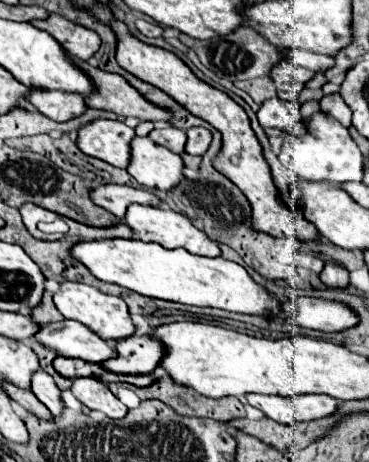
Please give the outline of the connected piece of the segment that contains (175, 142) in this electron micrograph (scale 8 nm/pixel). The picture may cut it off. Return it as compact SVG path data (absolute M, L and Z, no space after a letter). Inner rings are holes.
M160 126L160 128L154 128L154 130L148 134L148 138L154 140L156 144L168 148L170 152L176 152L176 154L182 154L182 152L184 152L186 132L174 128L174 126Z

